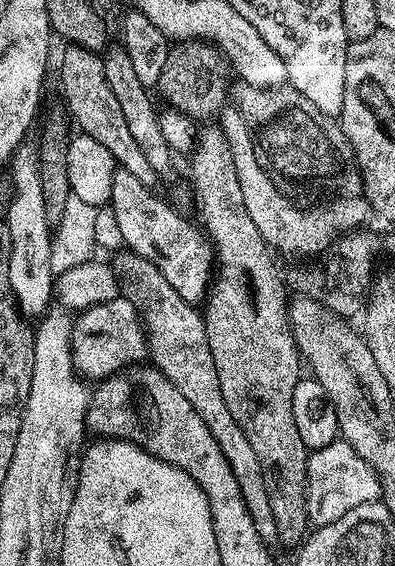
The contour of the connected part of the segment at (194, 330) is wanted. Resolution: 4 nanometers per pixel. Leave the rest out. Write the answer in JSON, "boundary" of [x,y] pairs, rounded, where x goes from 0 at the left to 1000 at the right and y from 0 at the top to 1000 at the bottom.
{"boundary":[[[327,442],[311,443],[311,447],[311,452],[284,459],[284,472],[299,482],[304,505],[319,528],[349,542],[372,580],[375,615],[385,629],[392,629],[387,641],[403,657],[413,657],[435,673],[446,689],[456,689],[456,696],[466,696],[466,703],[476,703],[476,710],[486,710],[486,724],[496,724],[496,731],[506,731],[506,739],[516,739],[516,753],[527,753],[527,760],[537,760],[537,774],[547,774],[547,788],[557,788],[567,809],[577,809],[577,823],[587,823],[587,837],[597,837],[597,853],[608,859],[618,894],[628,894],[628,908],[638,908],[638,924],[648,929],[658,951],[668,951],[673,961],[701,963],[709,949],[699,913],[689,908],[689,885],[678,882],[678,859],[668,859],[668,837],[658,830],[656,813],[648,811],[648,795],[638,795],[638,786],[630,784],[618,760],[608,760],[597,739],[587,739],[587,724],[577,724],[577,710],[567,710],[567,696],[557,689],[557,668],[547,661],[547,640],[537,640],[537,618],[527,611],[527,590],[514,553],[494,539],[466,534],[466,527],[456,527],[456,519],[446,519],[446,512],[435,512],[435,505],[425,505],[425,491],[415,491],[415,484],[405,484],[405,477],[395,477],[395,470],[385,463],[375,463],[359,452],[339,451]]]}

